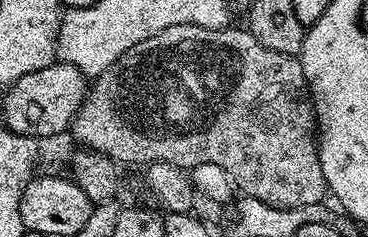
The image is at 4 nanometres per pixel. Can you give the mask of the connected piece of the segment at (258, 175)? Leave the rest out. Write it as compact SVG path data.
M171 25L135 45L117 62L111 64L102 75L92 80L89 91L85 94L83 105L73 119L71 135L78 139L82 148L103 153L118 165L124 163L166 163L176 167L191 169L195 165L223 165L233 179L234 188L242 196L258 198L267 205L277 206L281 210L299 209L300 206L324 204L329 186L323 177L323 165L319 161L317 148L317 115L313 111L313 99L309 95L309 86L303 73L303 65L296 55L275 53L275 49L267 49L255 41L255 37L247 29L241 31L236 25L219 29L203 29L203 25Z

